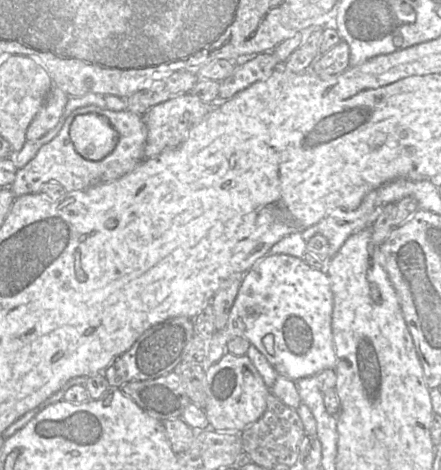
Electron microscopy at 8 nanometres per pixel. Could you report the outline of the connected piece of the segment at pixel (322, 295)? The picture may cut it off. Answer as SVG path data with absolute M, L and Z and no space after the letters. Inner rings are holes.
M267 254L242 276L238 294L230 310L225 328L215 331L207 342L204 363L215 364L218 362L227 352L228 341L233 337L242 336L265 356L278 375L292 381L316 376L325 369L334 369L336 355L331 329L332 310L333 294L326 272L310 267L299 257L288 254ZM266 335L274 337L273 355L267 352L263 344Z

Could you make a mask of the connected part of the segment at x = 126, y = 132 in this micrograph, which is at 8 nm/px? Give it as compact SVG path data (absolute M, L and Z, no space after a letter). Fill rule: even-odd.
M96 105L77 108L65 120L59 133L51 141L44 144L36 156L23 168L17 170L15 180L10 188L16 198L25 194L40 193L42 185L51 181L59 182L67 192L70 192L116 180L130 172L145 159L144 149L147 132L147 126L142 115L129 110L114 111ZM84 113L96 113L105 116L118 132L118 142L114 150L102 160L92 161L83 158L77 153L70 139L69 130L72 121L77 115Z

